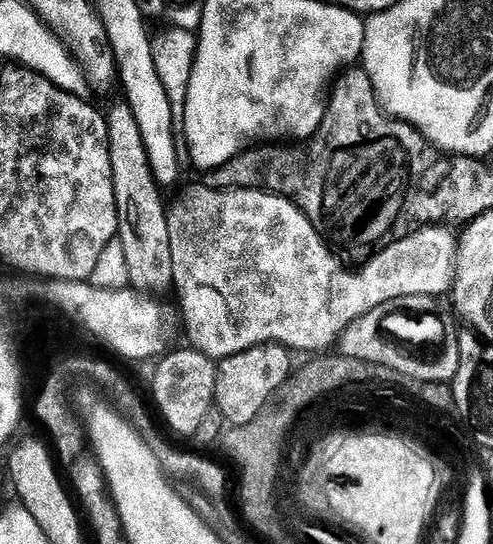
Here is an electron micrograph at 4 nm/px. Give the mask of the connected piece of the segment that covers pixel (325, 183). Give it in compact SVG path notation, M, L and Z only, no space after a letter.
M351 67L340 73L334 82L323 122L314 137L306 143L263 143L245 149L220 169L210 170L205 183L211 189L262 189L265 193L276 193L278 197L293 202L336 250L344 249L359 263L366 263L376 253L411 235L407 229L393 229L393 209L401 209L409 217L417 217L413 211L417 201L393 203L393 149L407 151L407 147L411 153L419 147L419 155L435 150L435 146L414 125L388 116L379 104L379 96L375 94L366 69Z

